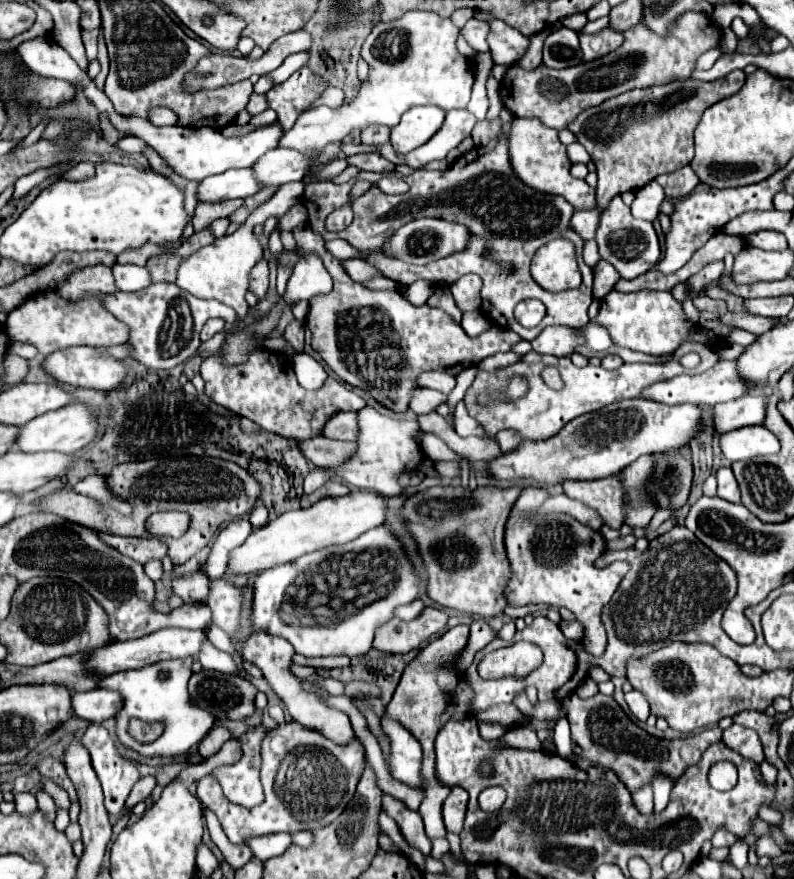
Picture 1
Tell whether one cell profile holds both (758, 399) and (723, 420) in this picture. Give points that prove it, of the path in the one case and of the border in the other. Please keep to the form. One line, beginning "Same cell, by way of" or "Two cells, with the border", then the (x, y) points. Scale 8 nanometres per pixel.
Same cell, by way of (734, 422)

